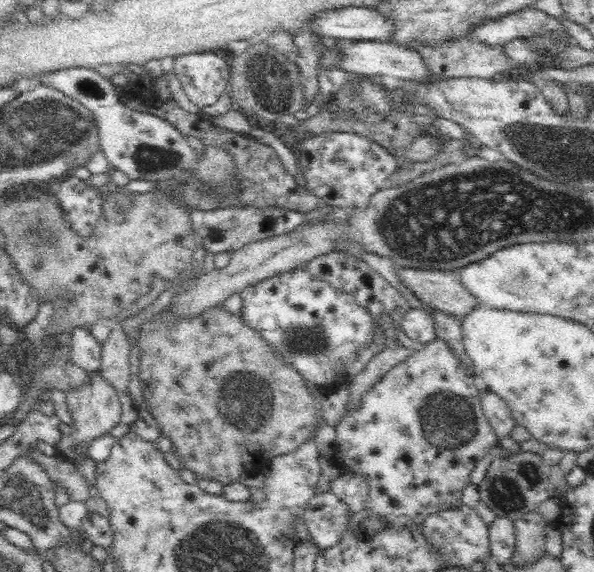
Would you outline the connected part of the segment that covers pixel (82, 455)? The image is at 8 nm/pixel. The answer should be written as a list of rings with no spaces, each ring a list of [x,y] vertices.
[[[98,377],[88,381],[76,392],[70,392],[68,407],[70,410],[70,435],[64,435],[56,445],[59,457],[74,464],[85,464],[91,458],[90,448],[102,436],[112,435],[112,429],[123,422],[123,409],[116,395],[115,388]]]

